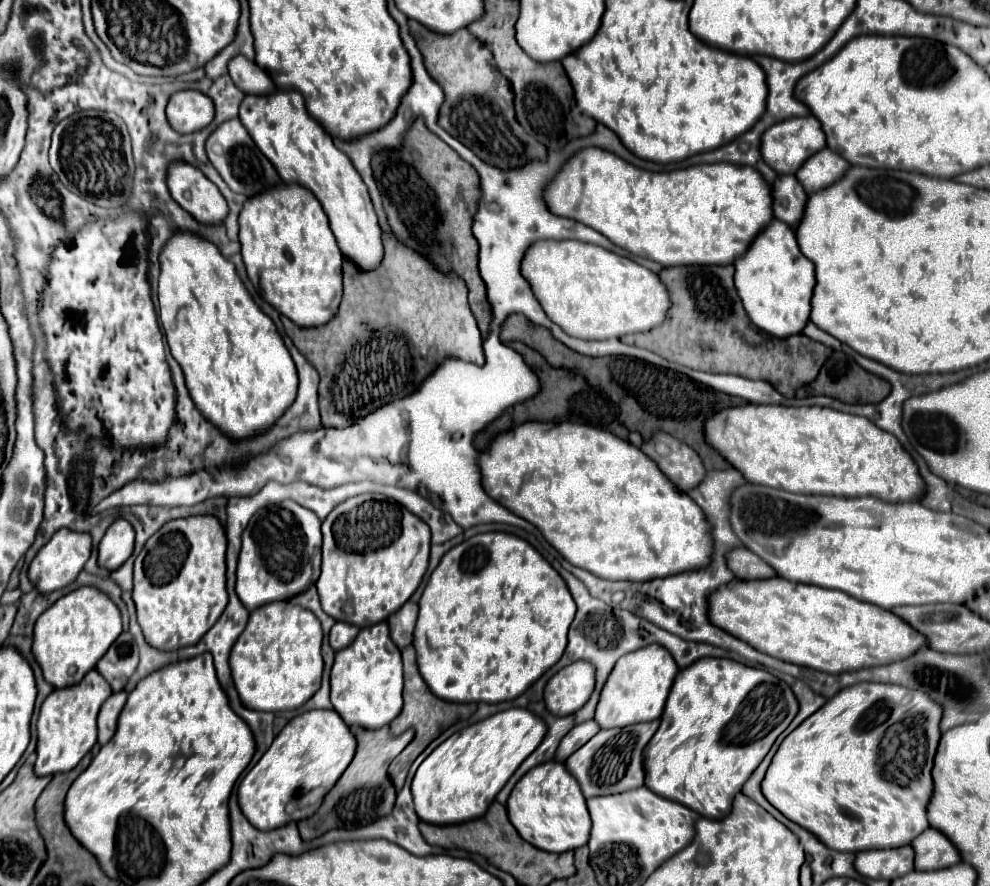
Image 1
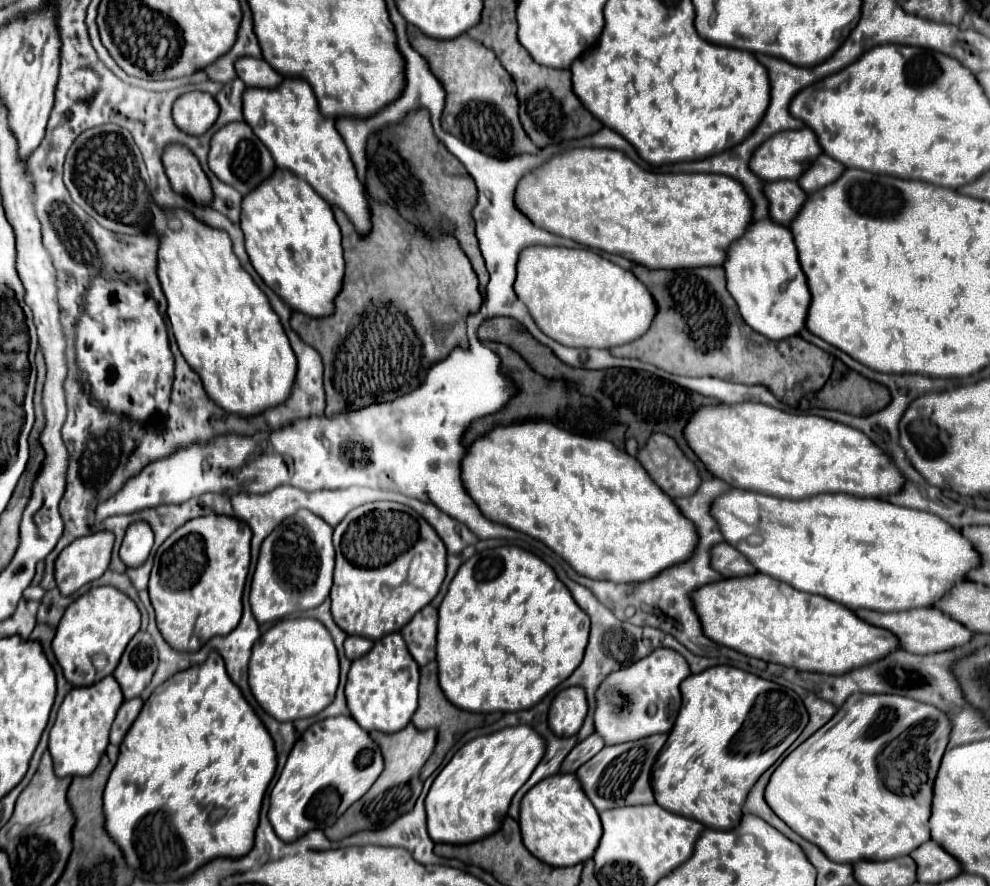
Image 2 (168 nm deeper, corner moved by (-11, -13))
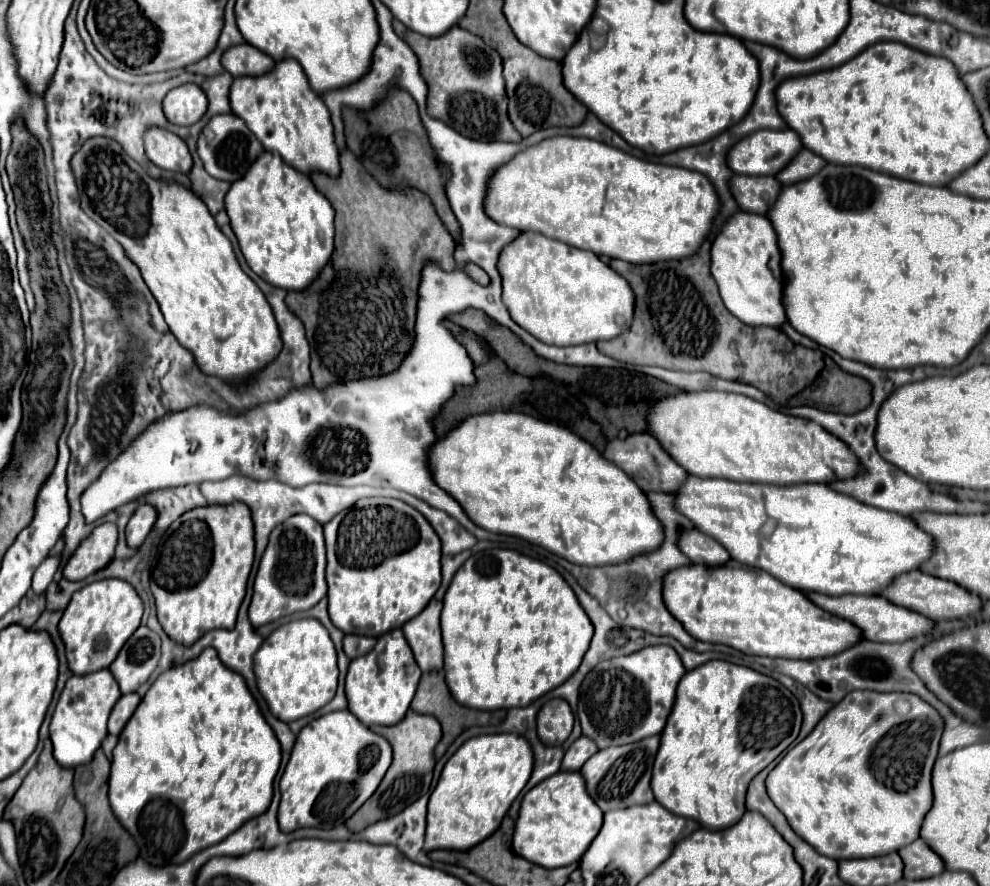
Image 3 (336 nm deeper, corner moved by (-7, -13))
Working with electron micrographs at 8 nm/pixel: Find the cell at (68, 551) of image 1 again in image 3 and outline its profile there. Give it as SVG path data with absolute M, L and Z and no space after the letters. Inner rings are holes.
M111 522L99 524L71 554L69 562L63 568L63 578L69 582L77 582L105 568L113 560L115 544L117 544L117 526Z

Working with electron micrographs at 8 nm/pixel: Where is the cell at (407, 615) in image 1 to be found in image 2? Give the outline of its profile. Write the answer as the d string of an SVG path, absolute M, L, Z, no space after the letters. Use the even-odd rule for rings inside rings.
M431 604L419 610L413 620L401 630L407 648L419 666L435 660L437 646L437 608Z

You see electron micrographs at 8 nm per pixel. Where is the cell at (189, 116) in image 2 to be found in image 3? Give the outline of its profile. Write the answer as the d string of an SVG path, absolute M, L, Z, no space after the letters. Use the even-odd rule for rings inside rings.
M183 84L165 96L163 112L171 124L191 126L207 112L207 96L197 84Z

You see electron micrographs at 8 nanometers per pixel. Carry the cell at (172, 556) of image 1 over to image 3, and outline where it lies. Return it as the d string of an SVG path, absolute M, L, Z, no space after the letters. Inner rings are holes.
M233 502L231 506L211 504L205 508L193 508L169 526L159 562L151 574L151 592L155 596L159 624L173 642L181 646L191 646L209 630L231 630L235 626L237 610L243 602L247 578L253 566L253 552L255 540L251 510L247 510L247 506L243 506L241 502Z

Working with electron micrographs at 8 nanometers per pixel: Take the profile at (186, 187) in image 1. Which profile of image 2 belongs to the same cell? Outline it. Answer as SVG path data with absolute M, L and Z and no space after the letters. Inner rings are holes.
M169 144L163 150L163 166L167 172L167 178L173 186L175 192L185 194L189 198L193 198L195 202L203 202L207 204L213 196L209 180L205 176L205 172L199 166L199 160L195 158L195 154L191 154L191 150L183 144Z

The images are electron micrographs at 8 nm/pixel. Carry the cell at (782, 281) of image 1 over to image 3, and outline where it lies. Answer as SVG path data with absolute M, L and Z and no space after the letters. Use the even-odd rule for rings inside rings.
M751 212L735 214L715 236L711 246L711 274L719 286L723 304L743 324L781 328L787 322L781 260L775 228L765 216Z

